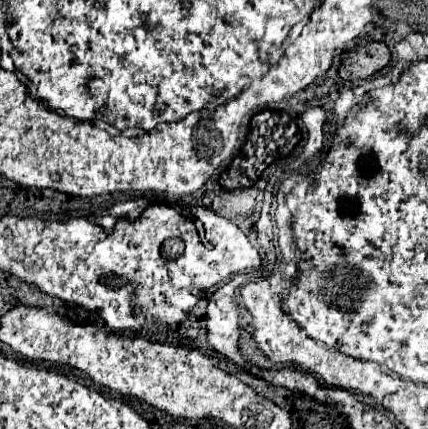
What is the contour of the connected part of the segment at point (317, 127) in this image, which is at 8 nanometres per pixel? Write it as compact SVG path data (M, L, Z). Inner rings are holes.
M310 108L302 114L304 126L308 130L308 142L302 150L304 158L314 156L320 148L322 148L322 140L324 140L324 122L326 122L326 112L322 108Z

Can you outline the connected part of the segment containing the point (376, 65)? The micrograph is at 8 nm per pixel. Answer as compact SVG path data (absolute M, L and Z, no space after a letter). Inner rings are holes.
M370 42L362 48L350 50L342 58L342 66L338 70L340 78L356 82L370 78L390 62L390 50L384 42Z

